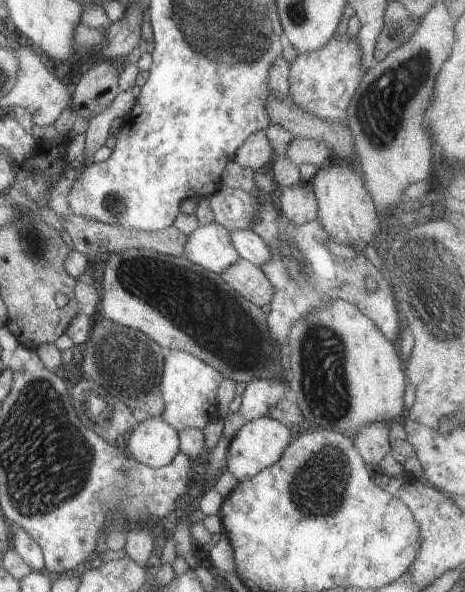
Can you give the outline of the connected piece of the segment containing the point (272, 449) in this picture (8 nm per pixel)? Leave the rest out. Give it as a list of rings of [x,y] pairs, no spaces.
[[[268,416],[246,421],[229,442],[226,468],[239,482],[248,480],[256,476],[263,468],[278,462],[292,440],[290,429],[275,418]]]

